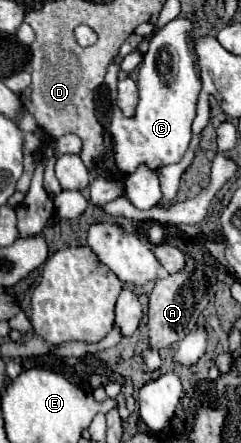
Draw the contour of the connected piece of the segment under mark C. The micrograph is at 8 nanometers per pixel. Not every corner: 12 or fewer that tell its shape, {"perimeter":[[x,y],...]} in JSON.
{"perimeter":[[178,17],[138,67],[132,117],[112,101],[114,165],[180,163],[202,89]]}

